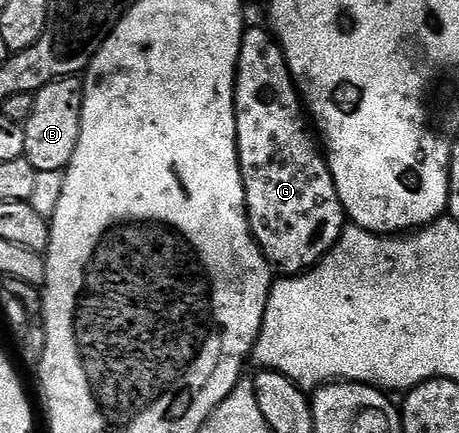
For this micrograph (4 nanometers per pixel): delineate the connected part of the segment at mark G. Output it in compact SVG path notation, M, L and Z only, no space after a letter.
M265 27L245 29L240 41L236 65L236 151L240 157L248 223L261 252L277 271L285 270L285 275L295 276L311 270L336 246L346 225L346 215L325 151L310 125L284 53Z

